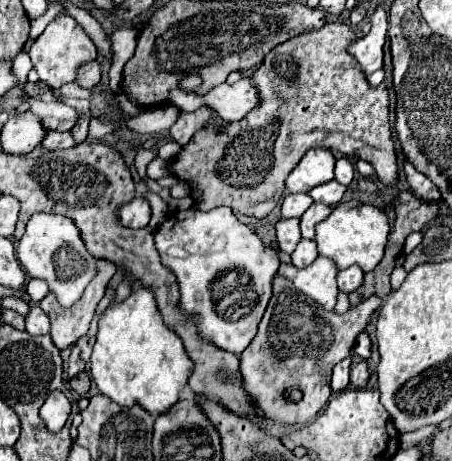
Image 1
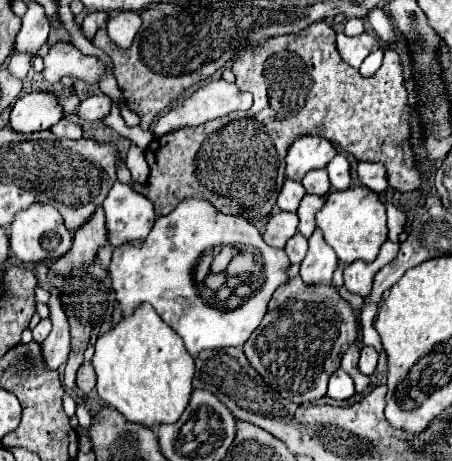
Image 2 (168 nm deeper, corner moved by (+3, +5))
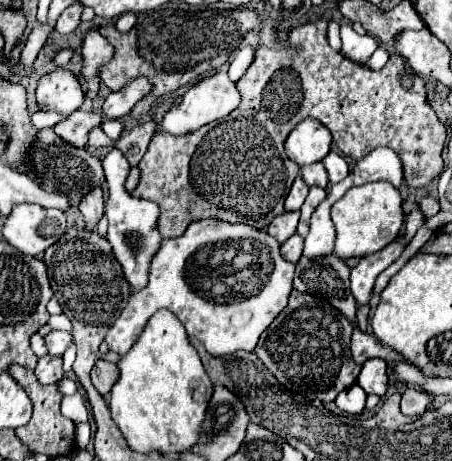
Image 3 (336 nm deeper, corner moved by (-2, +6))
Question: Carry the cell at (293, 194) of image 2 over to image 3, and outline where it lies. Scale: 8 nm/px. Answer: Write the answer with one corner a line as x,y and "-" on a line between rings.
297,176
289,196
285,198
285,210
299,210
301,204
305,202
305,198
307,198
307,190
309,188
305,188
305,182
301,180
301,176

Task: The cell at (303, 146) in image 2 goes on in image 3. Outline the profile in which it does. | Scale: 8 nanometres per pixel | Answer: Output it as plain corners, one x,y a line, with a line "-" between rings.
313,118
299,122
285,140
285,152
295,164
323,160
331,150
331,132

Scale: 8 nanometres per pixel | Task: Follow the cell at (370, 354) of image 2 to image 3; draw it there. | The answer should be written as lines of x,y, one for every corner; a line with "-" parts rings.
367,360
363,364
363,370
359,374
357,384
367,392
367,394
377,394
383,398
387,394
389,378
387,378
387,362
385,360

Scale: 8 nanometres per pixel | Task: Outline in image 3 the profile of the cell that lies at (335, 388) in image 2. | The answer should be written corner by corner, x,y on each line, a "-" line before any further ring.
353,384
351,388
343,390
343,392
337,396
335,404
337,404
337,408
339,408
341,412
345,412
345,414
361,414
361,412
365,410
365,398
367,398
365,390
361,390
357,384

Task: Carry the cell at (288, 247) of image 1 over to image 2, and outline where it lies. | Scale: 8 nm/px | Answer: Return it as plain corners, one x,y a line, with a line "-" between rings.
274,211
268,219
264,241
272,247
284,247
288,239
296,233
298,229
298,215
296,213
286,213
286,211

